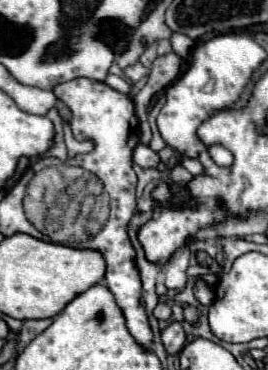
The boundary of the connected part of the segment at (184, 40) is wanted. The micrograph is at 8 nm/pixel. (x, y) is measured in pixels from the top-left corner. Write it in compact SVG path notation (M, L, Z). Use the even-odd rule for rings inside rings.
M172 33L170 43L172 43L172 51L174 51L178 57L182 57L182 59L186 59L186 57L190 55L192 47L194 47L194 41L192 41L190 37L182 35L182 33Z

